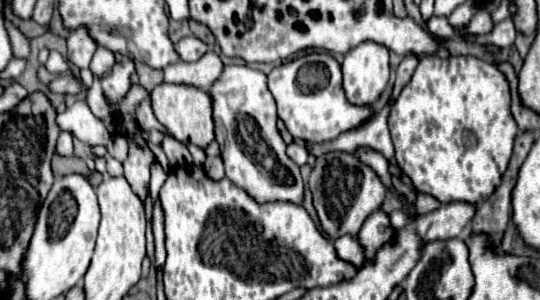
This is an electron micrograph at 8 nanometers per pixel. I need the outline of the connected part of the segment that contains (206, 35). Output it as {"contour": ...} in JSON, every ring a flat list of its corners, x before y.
{"contour":[[189,20,189,26,191,26,191,32,193,32,197,38,201,38,205,44,209,44,209,46,215,44,215,36,213,36,213,32,211,32,205,24,195,22,195,20]]}

